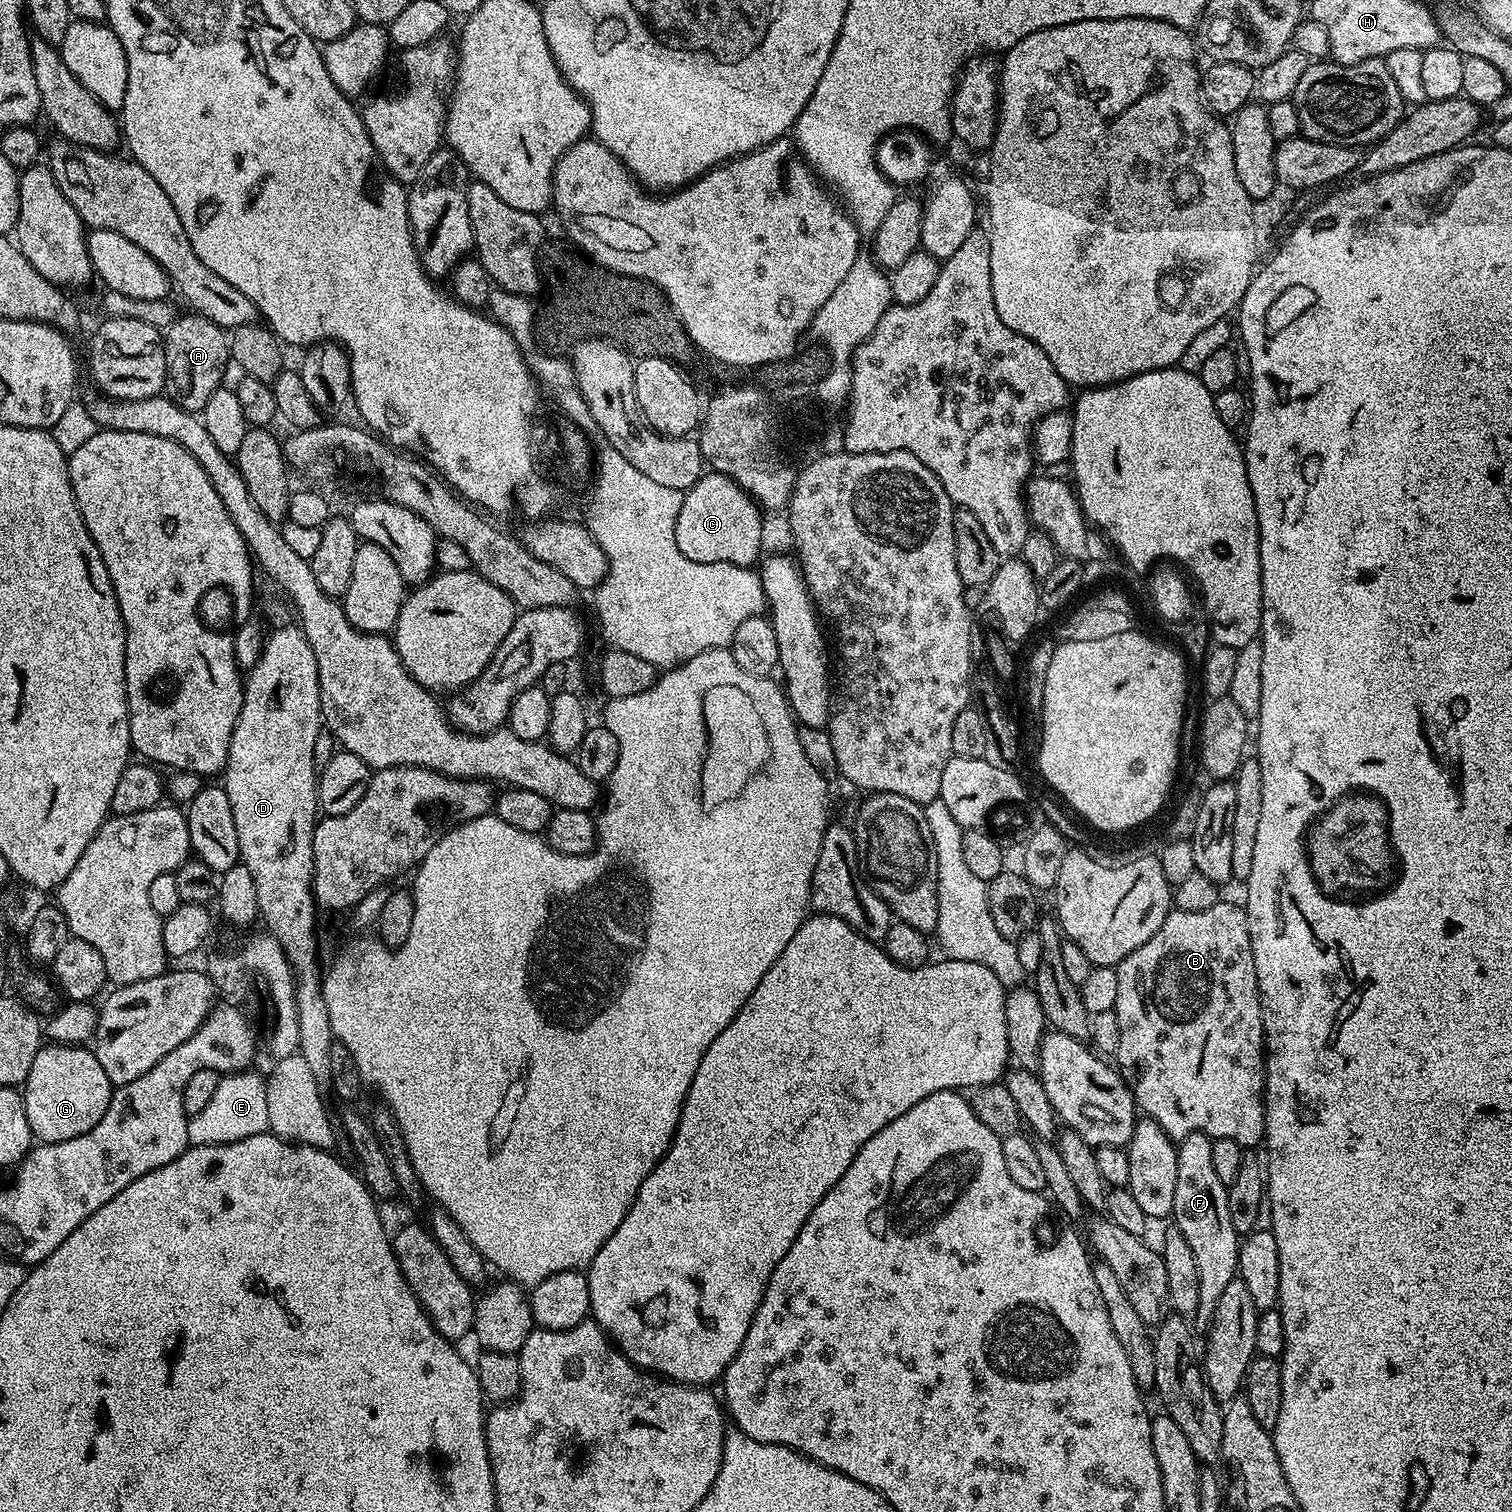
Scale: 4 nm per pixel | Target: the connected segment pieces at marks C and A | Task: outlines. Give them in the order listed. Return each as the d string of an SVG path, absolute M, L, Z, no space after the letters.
M705 471L700 481L684 493L674 530L678 550L694 562L755 565L761 559L760 543L764 540L764 520L760 515L760 505L736 480L721 472Z
M181 314L163 333L163 338L166 370L168 371L166 384L170 389L172 399L187 412L203 413L206 401L210 399L210 394L214 394L214 390L218 390L225 383L224 371L230 368L230 340L225 329L219 328L214 322L210 322L210 318L205 316Z

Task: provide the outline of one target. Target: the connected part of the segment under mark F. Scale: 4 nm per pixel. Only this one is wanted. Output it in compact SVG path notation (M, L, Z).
M1195 1132L1179 1141L1176 1149L1178 1183L1174 1189L1171 1219L1175 1228L1182 1230L1182 1238L1186 1238L1190 1250L1194 1250L1194 1262L1198 1266L1198 1310L1194 1317L1197 1329L1207 1329L1211 1325L1226 1285L1238 1276L1236 1263L1240 1240L1234 1230L1234 1222L1230 1222L1227 1187L1214 1171L1210 1155L1212 1141L1206 1133Z

